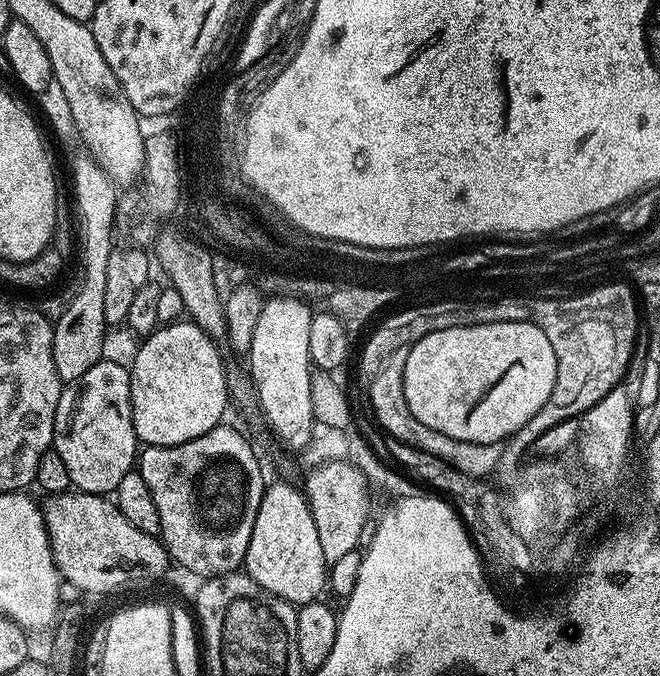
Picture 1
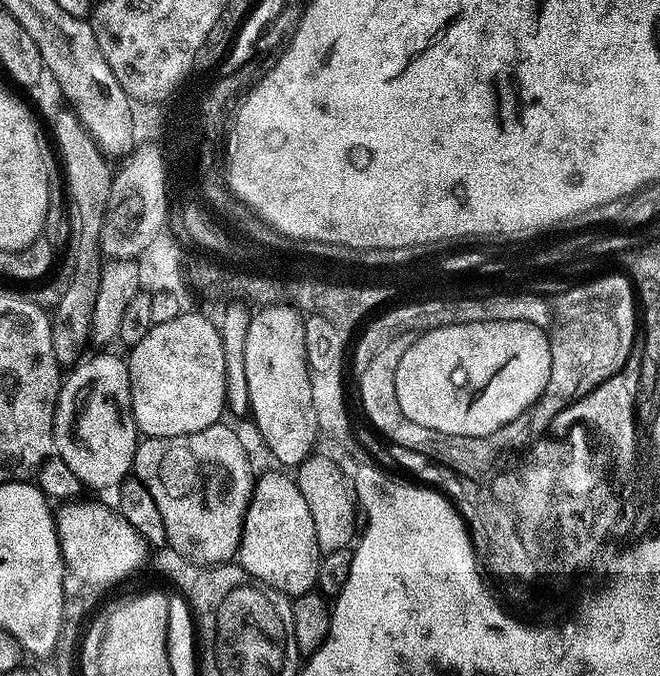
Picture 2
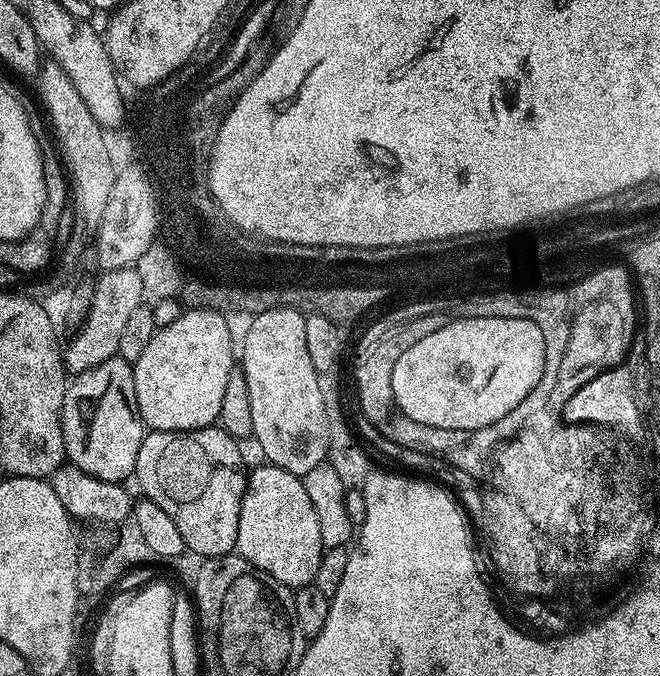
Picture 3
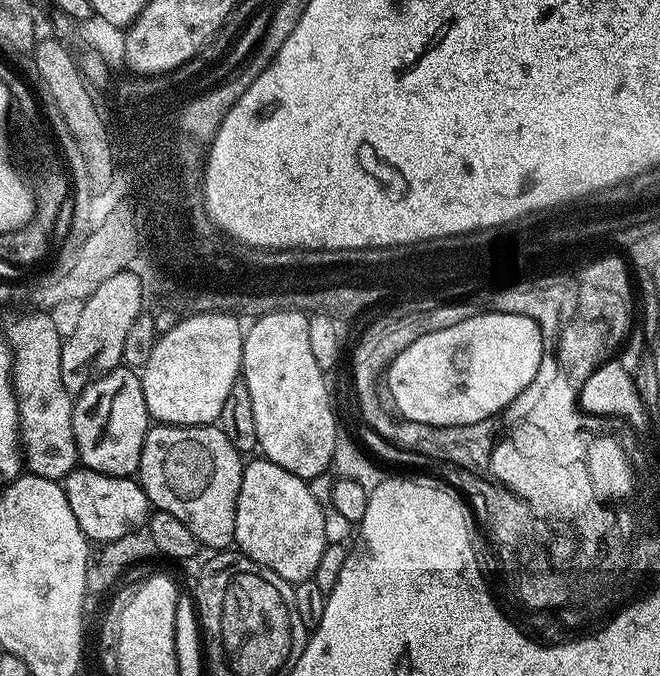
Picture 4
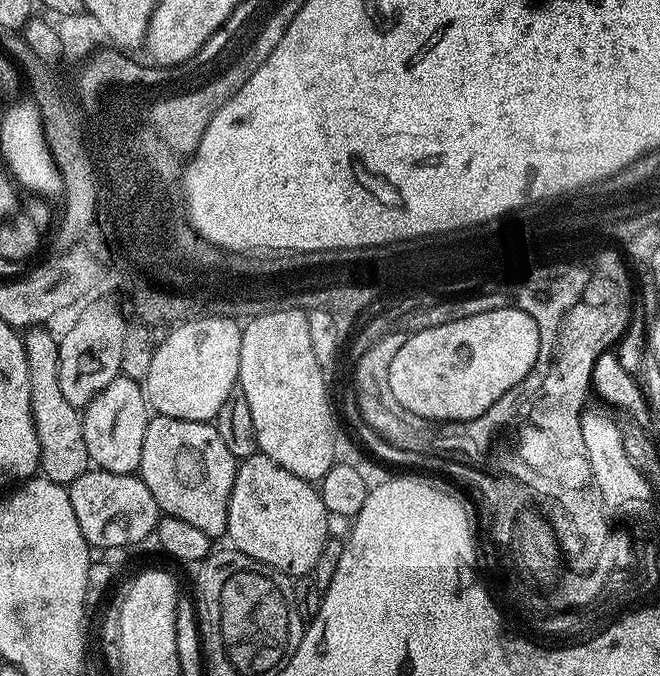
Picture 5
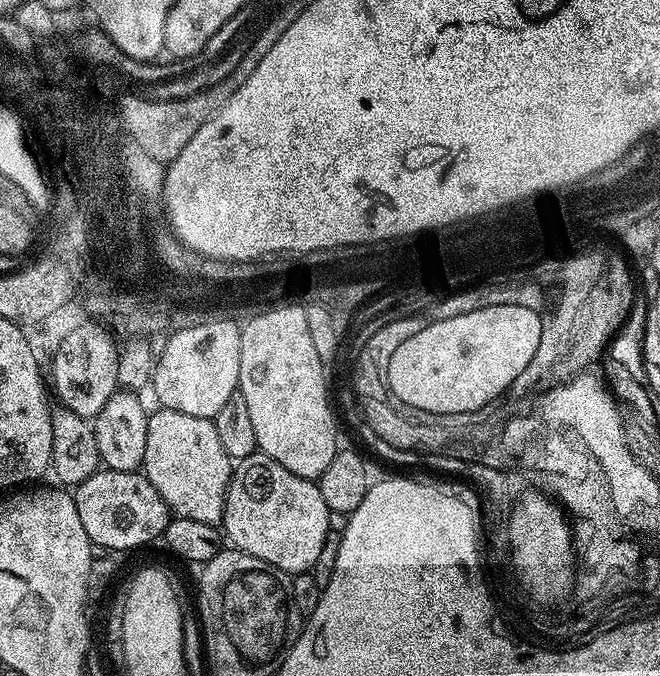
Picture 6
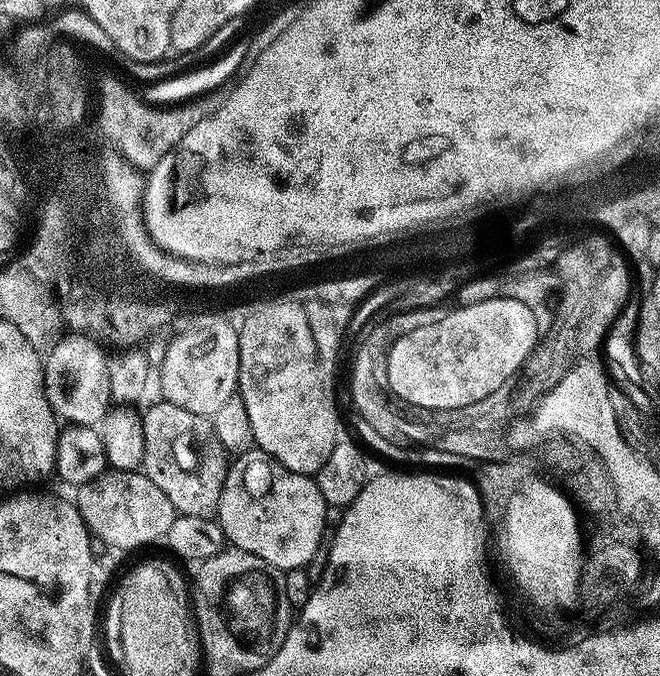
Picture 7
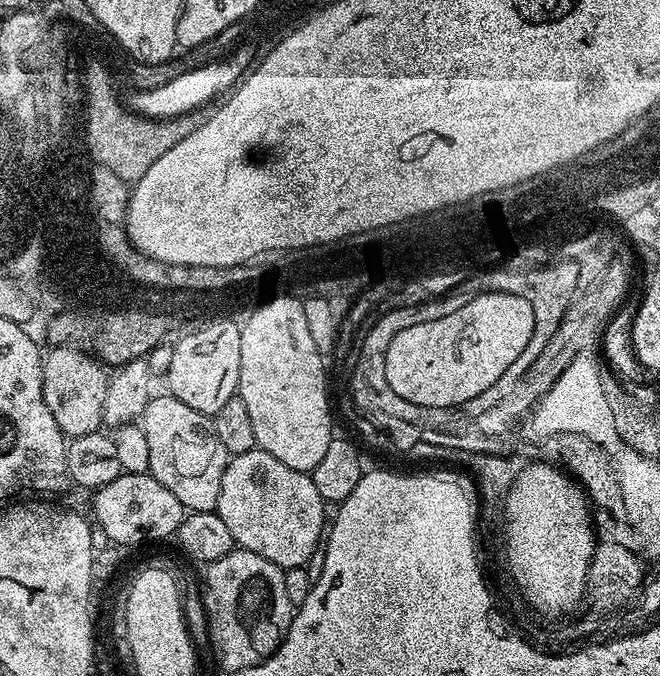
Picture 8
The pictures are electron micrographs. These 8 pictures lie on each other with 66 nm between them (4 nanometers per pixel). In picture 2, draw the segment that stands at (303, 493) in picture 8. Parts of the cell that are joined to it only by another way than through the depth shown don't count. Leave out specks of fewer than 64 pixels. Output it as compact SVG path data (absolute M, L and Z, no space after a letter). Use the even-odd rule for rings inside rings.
M268 472L261 480L259 477L255 481L252 501L244 519L238 563L248 571L253 581L295 598L317 587L322 553L315 537L310 509L297 481L280 472Z

